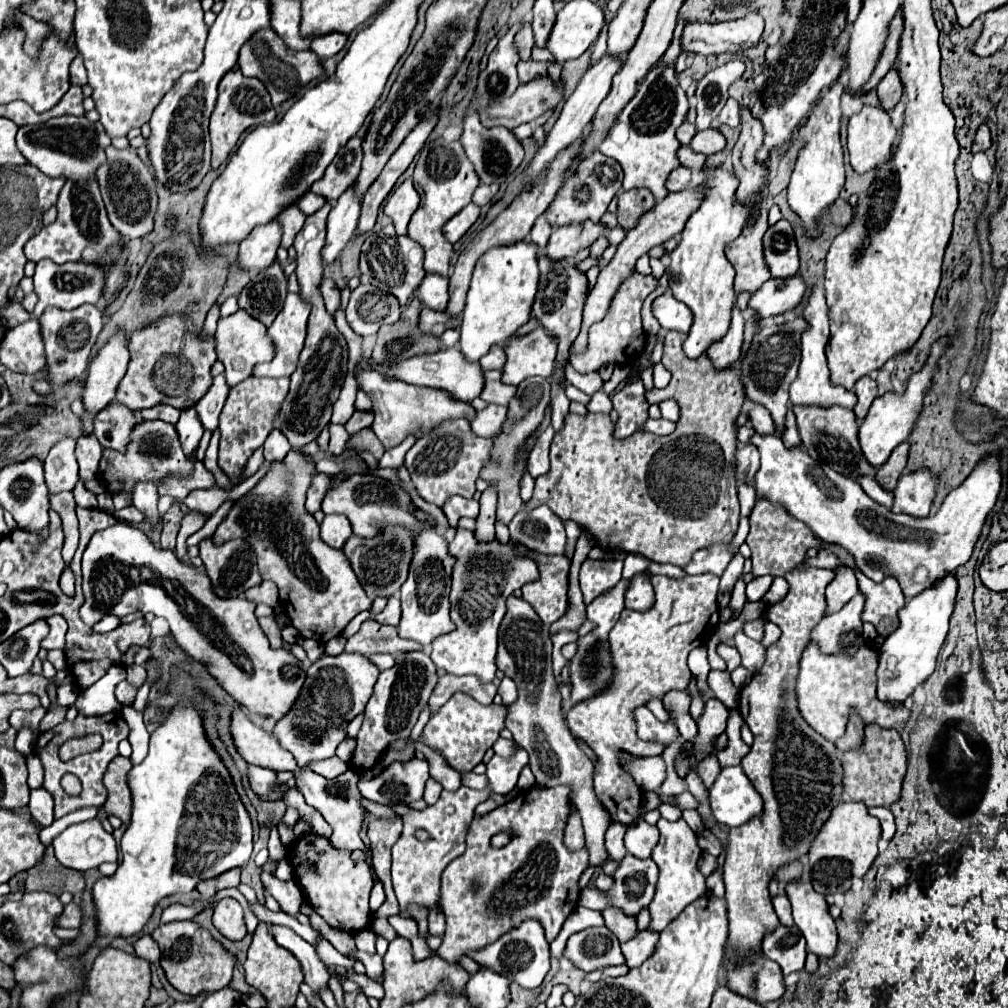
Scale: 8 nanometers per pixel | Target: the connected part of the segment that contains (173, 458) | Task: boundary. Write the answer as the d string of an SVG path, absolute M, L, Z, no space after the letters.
M141 420L135 430L131 432L131 442L127 444L127 450L119 454L117 450L103 450L103 458L99 462L97 480L109 494L133 494L133 488L137 482L153 482L159 484L167 476L191 476L197 462L197 450L187 458L183 454L183 448L179 446L179 434L173 424L163 420Z

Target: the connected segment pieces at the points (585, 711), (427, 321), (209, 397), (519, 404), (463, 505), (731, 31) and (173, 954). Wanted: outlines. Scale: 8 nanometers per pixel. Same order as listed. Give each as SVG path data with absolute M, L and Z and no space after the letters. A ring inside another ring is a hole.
M699 574L685 576L681 580L653 576L651 584L655 588L655 606L649 612L625 608L609 634L613 664L611 682L599 692L599 696L591 696L587 702L577 702L567 712L571 734L583 738L599 758L599 766L595 768L595 792L601 804L611 814L613 822L625 824L631 824L637 816L643 790L631 780L629 774L621 770L619 752L625 750L635 756L657 756L663 752L661 744L637 740L633 708L647 704L647 700L653 696L663 698L669 690L685 690L691 678L687 654L705 644L705 638L711 638L719 624L719 576ZM701 638L703 642L695 642Z
M423 308L421 310L419 330L423 330L425 334L441 336L447 328L455 328L455 326L459 326L459 320L447 318L445 312L437 312L437 310L431 310L431 308Z
M215 376L209 392L195 404L205 430L213 432L217 428L219 414L221 414L225 400L227 400L227 394L229 394L229 386L225 382L225 376Z
M527 378L517 386L517 394L509 404L509 414L507 414L507 422L503 424L503 432L493 438L493 452L491 452L491 462L483 468L481 478L485 478L487 482L495 482L497 490L499 490L499 504L497 504L497 522L509 524L511 518L521 510L523 500L519 496L519 480L525 472L525 462L517 464L515 462L515 450L523 446L523 442L527 440L527 436L531 436L535 432L535 426L539 426L539 422L543 420L543 412L549 404L549 380L545 378Z
M453 496L445 502L443 506L443 512L445 516L449 518L449 524L453 526L453 518L461 518L461 516L467 516L467 518L477 518L479 514L479 502L477 500L467 500L463 496Z
M747 14L733 22L689 22L683 30L683 50L693 54L739 54L761 42L763 18Z
M193 920L161 924L153 930L151 936L161 948L161 966L167 974L167 980L183 994L197 996L199 992L215 992L231 982L231 970L237 958Z

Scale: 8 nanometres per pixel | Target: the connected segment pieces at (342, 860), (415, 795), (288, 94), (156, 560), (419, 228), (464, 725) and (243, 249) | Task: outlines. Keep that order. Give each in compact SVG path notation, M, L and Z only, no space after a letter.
M313 834L293 844L291 860L297 876L301 878L301 886L305 890L305 896L309 898L309 904L331 928L357 932L371 922L373 914L369 910L369 894L373 888L373 878L369 874L367 864L355 864L349 852L335 850L329 840Z
M411 758L407 762L395 760L379 776L361 780L359 790L367 800L397 806L423 798L425 782L429 780L429 762L423 758Z
M265 28L259 30L243 48L239 54L239 70L247 76L255 76L259 78L265 88L271 94L271 102L275 108L279 108L285 100L293 98L297 90L305 88L311 80L317 80L325 74L325 68L319 60L319 56L311 50L305 52L293 52L291 48L285 46L285 42L279 38L279 34L275 34L273 28Z
M117 522L107 530L95 532L83 552L81 566L83 566L85 602L79 614L87 626L95 626L105 614L123 618L133 612L143 612L143 614L151 612L155 616L165 618L171 626L171 634L177 640L177 644L195 660L205 662L209 672L219 680L219 684L239 704L247 706L253 714L273 716L275 720L279 720L289 712L289 708L297 700L305 680L305 670L301 670L299 660L293 654L289 654L285 648L273 650L269 646L267 636L259 628L259 622L253 614L255 604L249 602L247 598L219 598L211 590L211 580L205 574L177 560L175 552L157 550L155 544L143 534L143 530L125 522Z
M437 138L423 146L413 172L413 182L421 194L421 206L411 216L409 236L425 250L425 272L449 276L449 258L453 252L453 244L443 238L441 228L451 216L455 216L471 202L479 178L459 142L445 142L443 138Z
M457 692L451 702L441 706L437 714L431 716L423 730L423 742L429 748L437 748L443 752L447 762L457 770L457 772L471 772L485 756L485 752L495 744L499 738L499 732L505 728L505 718L507 718L507 706L505 704L491 704L491 706L481 706L475 702L471 696Z
M277 218L265 226L257 226L251 234L239 244L237 264L241 270L265 270L273 260L279 248L281 228Z

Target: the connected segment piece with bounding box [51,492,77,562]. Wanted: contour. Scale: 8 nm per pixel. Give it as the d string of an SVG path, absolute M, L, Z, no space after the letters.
M61 492L51 496L51 508L61 516L63 530L65 530L65 546L63 546L63 558L69 562L77 548L77 514L75 514L75 498L73 492Z

